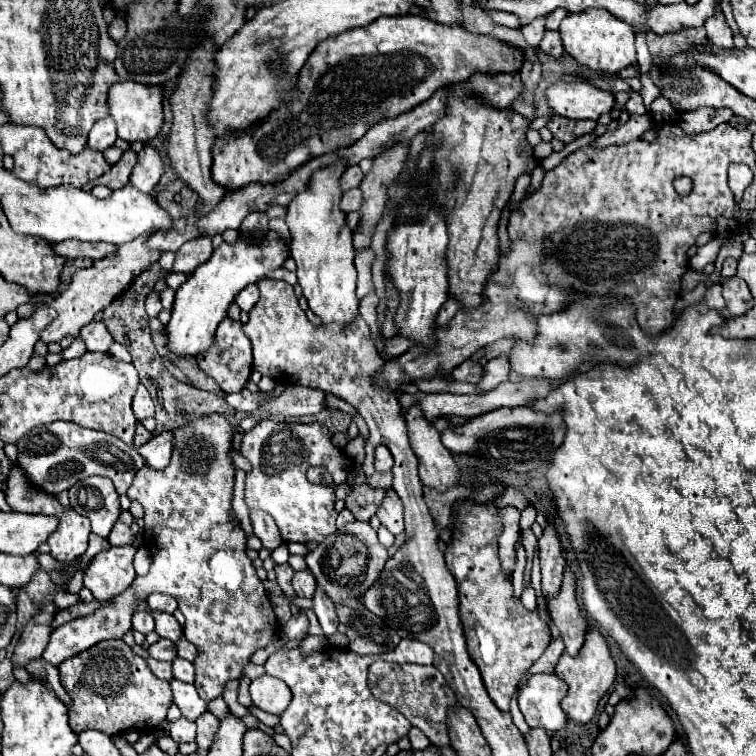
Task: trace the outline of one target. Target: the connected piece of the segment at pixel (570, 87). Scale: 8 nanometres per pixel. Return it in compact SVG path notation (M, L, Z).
M554 82L546 90L546 102L554 114L572 118L572 120L598 120L600 114L614 108L614 96L586 82Z

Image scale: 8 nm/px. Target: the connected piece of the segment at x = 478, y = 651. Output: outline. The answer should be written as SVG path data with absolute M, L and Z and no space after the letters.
M462 506L454 522L452 544L446 548L446 566L456 578L460 620L468 644L468 654L480 668L484 686L492 702L510 712L510 700L518 688L520 678L548 648L550 632L536 612L528 612L520 600L512 596L512 578L502 574L498 560L498 534L502 522L498 510L492 506Z

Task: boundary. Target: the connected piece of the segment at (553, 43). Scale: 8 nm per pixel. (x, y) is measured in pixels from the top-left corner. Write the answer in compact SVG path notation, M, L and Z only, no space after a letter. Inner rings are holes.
M554 30L554 32L546 32L544 38L542 38L542 42L540 42L540 48L542 48L546 54L554 56L554 58L562 56L564 46L562 46L562 40L560 40L560 32L558 32L558 30Z

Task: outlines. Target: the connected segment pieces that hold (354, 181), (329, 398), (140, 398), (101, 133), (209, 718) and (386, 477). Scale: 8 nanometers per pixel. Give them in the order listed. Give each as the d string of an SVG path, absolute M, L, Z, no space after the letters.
M350 166L350 168L346 168L346 172L342 174L340 186L342 186L342 190L350 190L350 188L358 186L358 184L362 182L362 178L364 178L362 170L360 170L358 166Z
M330 393L326 395L325 405L327 408L339 409L342 412L348 412L348 414L354 414L354 412L356 412L356 410L354 410L354 408L352 408L348 402Z
M140 384L136 394L134 394L134 400L132 400L132 408L134 408L134 416L138 420L144 420L148 416L154 416L154 402L148 394L148 390Z
M104 118L104 120L98 120L94 124L94 128L90 130L88 134L88 148L90 150L98 150L98 152L106 152L108 148L114 146L116 142L116 126L114 126L114 120L112 118Z
M204 714L204 716L200 716L200 718L196 720L196 724L198 724L196 744L198 744L198 748L208 750L210 744L214 742L214 736L216 736L216 732L218 732L220 720L218 720L216 716L212 716L212 714Z
M374 472L374 474L366 480L366 484L372 486L372 488L390 488L390 486L392 486L392 472L386 472L386 474Z

